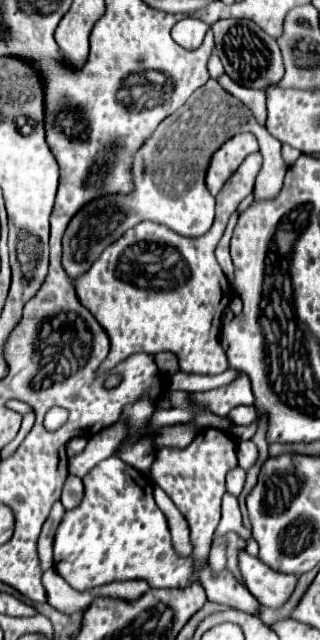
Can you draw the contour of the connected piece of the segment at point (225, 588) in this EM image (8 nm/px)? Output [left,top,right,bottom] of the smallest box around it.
[54,457,258,613]

